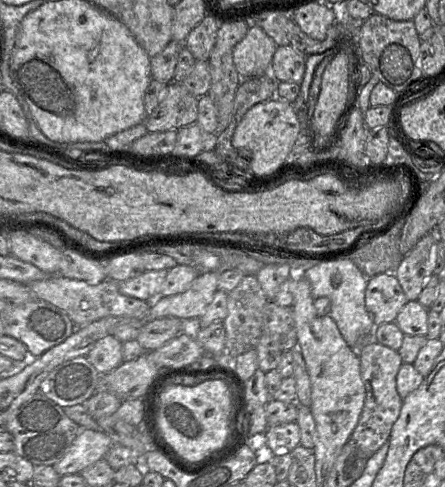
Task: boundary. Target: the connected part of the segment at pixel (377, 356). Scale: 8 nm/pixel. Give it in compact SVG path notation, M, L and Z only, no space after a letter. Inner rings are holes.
M378 342L364 346L358 352L358 357L365 387L365 401L359 421L350 439L354 441L365 458L370 458L388 441L392 426L400 414L402 398L396 388L396 376L403 361L396 350Z

